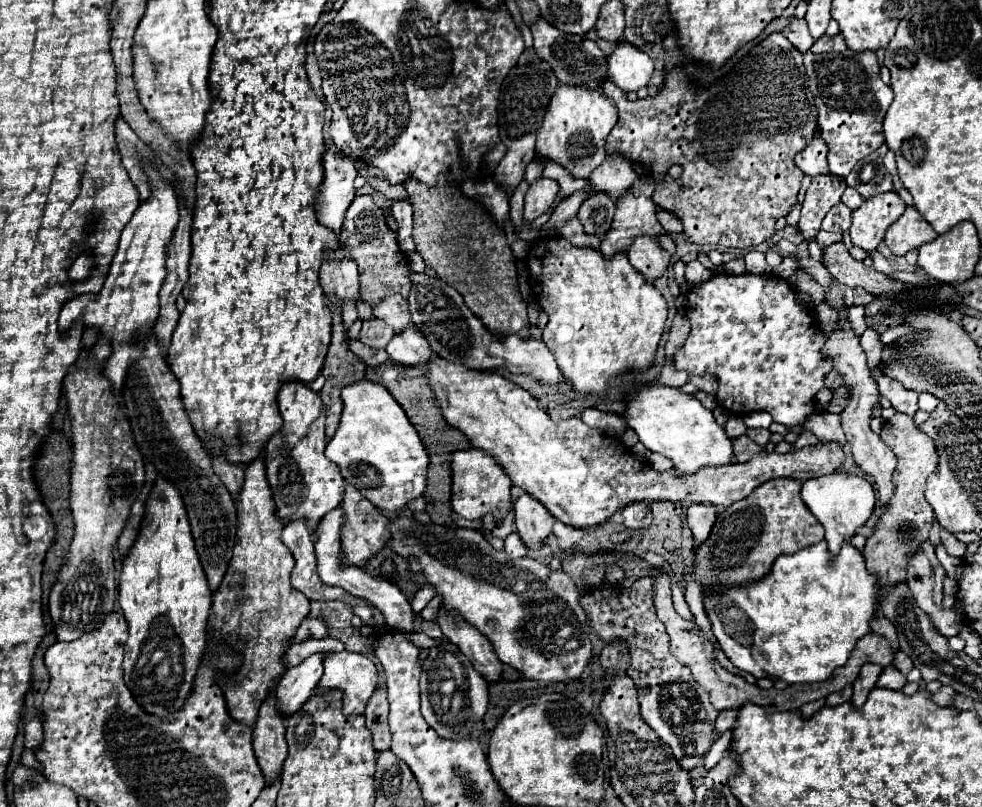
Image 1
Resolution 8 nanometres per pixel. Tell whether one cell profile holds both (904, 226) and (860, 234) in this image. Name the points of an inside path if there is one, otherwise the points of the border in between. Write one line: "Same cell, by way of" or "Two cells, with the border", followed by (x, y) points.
Two cells, with the border (883, 243), (887, 229), (903, 215), (906, 206)

